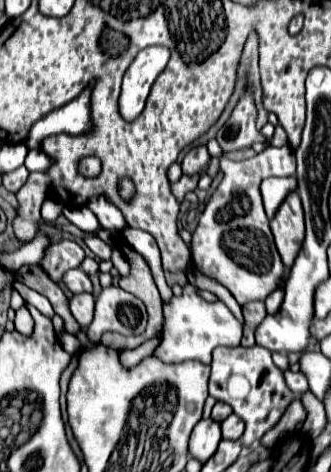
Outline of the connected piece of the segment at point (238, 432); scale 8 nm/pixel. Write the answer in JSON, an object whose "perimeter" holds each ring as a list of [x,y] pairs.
{"perimeter":[[[234,413],[230,417],[226,417],[220,425],[222,425],[222,437],[224,439],[240,439],[244,433],[244,421]]]}

